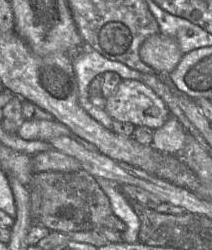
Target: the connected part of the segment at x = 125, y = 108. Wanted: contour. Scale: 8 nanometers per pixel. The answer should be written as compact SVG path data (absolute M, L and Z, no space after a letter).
M124 79L106 99L105 111L115 121L158 129L171 116L163 100L139 80Z

